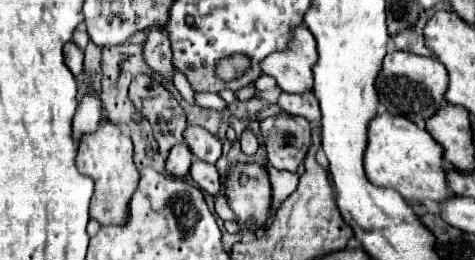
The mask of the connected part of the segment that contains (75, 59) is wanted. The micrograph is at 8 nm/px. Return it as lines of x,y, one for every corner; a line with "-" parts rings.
67,42
65,48
63,48
63,54
65,54
65,64
67,68
77,76
83,72
83,52
77,48
75,42

